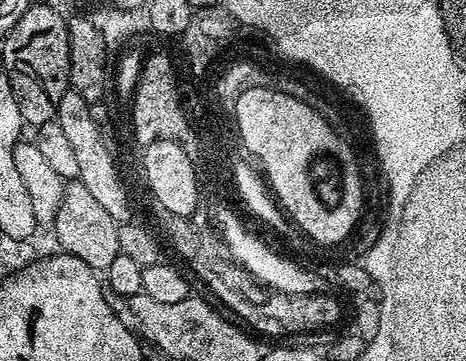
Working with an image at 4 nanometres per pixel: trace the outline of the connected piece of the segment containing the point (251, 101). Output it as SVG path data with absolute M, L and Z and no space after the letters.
M271 88L247 89L239 96L234 115L239 128L246 133L249 146L261 154L261 162L265 162L265 170L269 170L269 178L273 178L273 186L277 186L285 206L293 210L292 225L325 246L343 241L361 218L361 178L357 175L352 148L337 135L335 127L319 116L315 108L303 104L303 100Z

